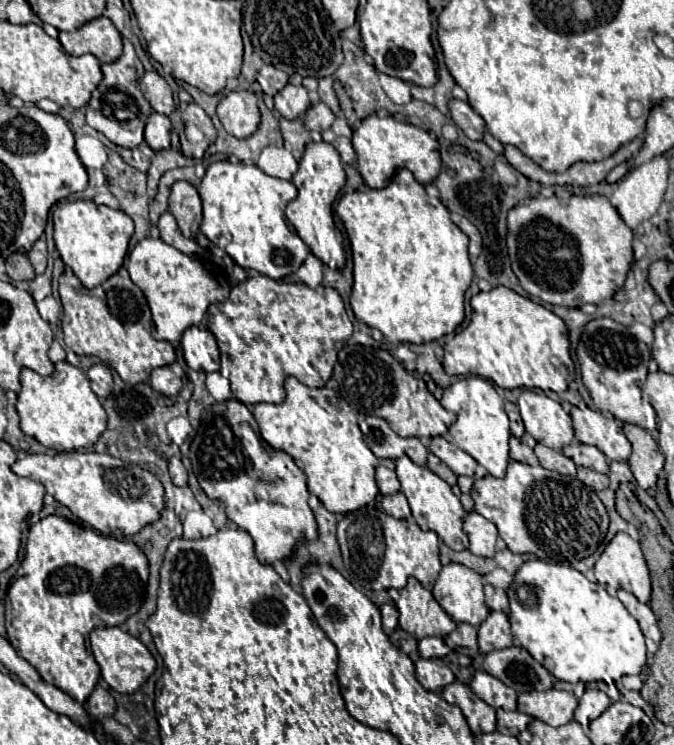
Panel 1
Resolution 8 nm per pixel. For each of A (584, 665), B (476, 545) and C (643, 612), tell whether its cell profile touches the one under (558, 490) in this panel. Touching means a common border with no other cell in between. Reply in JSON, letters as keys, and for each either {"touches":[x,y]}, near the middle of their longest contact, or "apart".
{"A":{"touches":[552,562]},"B":{"touches":[491,521]},"C":"apart"}

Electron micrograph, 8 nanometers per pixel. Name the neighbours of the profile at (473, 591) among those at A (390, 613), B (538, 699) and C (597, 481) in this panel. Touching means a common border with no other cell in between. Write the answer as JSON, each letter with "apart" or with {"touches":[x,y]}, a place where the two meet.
{"A":"apart","B":"apart","C":"apart"}

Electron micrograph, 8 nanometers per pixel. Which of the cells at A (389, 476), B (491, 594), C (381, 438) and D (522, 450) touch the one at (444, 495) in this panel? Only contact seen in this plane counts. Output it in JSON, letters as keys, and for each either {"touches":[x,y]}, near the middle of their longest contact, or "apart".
{"A":{"touches":[396,475]},"B":"apart","C":{"touches":[410,460]},"D":"apart"}

